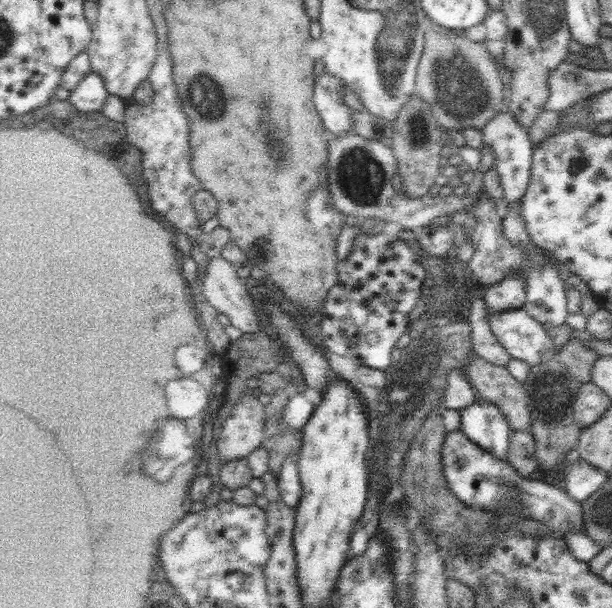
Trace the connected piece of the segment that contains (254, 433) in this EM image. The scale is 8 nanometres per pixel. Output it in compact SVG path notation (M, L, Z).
M247 391L240 400L232 407L228 419L220 424L220 432L216 438L216 446L222 462L247 458L256 450L265 435L265 406L259 397Z

